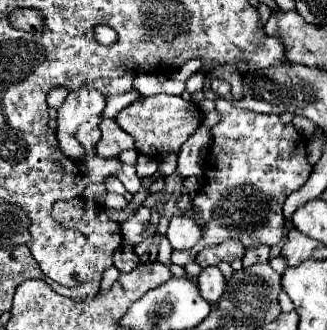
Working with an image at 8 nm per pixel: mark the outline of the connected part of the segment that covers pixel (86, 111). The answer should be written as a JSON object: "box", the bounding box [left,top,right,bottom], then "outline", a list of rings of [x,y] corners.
{"box":[57,85,105,157],"outline":[[[83,85],[79,91],[71,91],[67,95],[65,103],[59,107],[57,119],[57,141],[65,157],[81,157],[81,153],[85,153],[83,145],[75,139],[77,127],[95,113],[103,113],[103,109],[105,97],[91,89],[91,85]]]}

